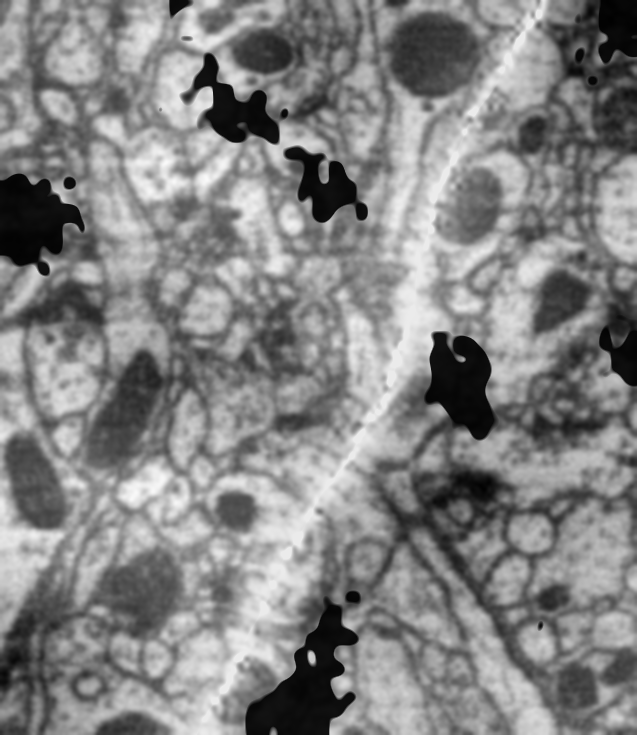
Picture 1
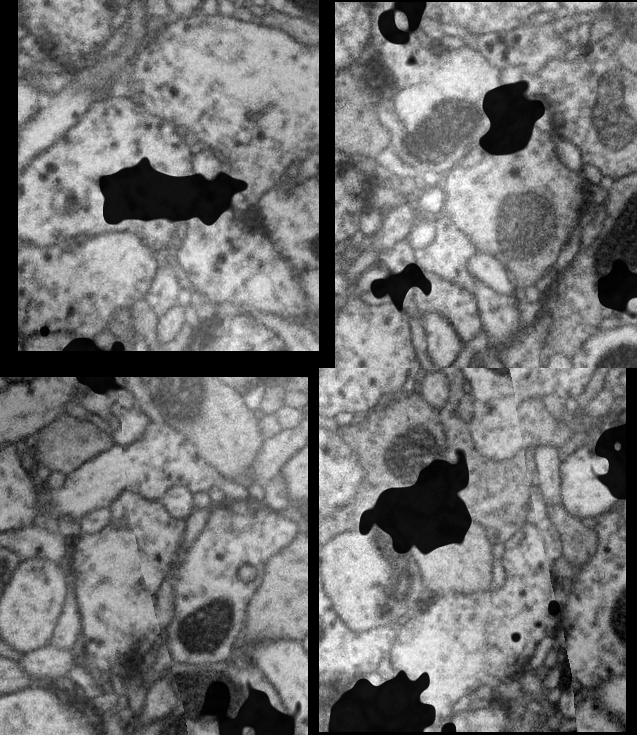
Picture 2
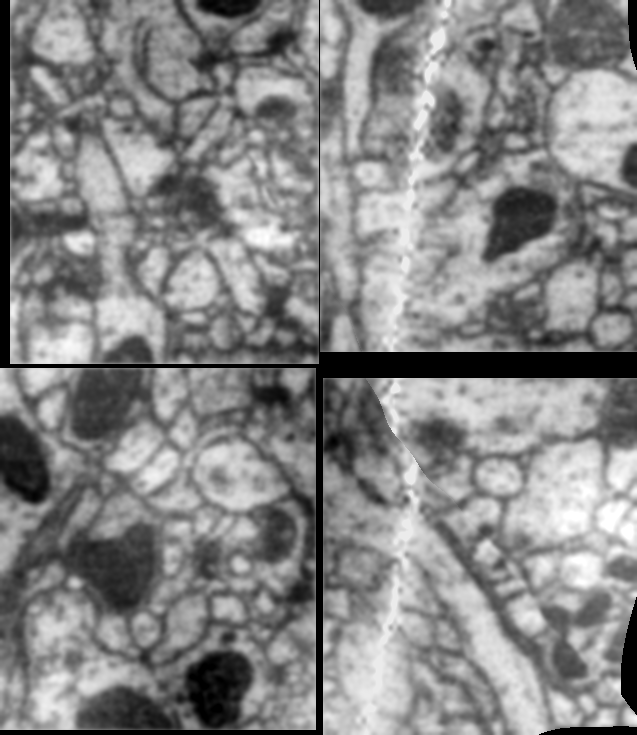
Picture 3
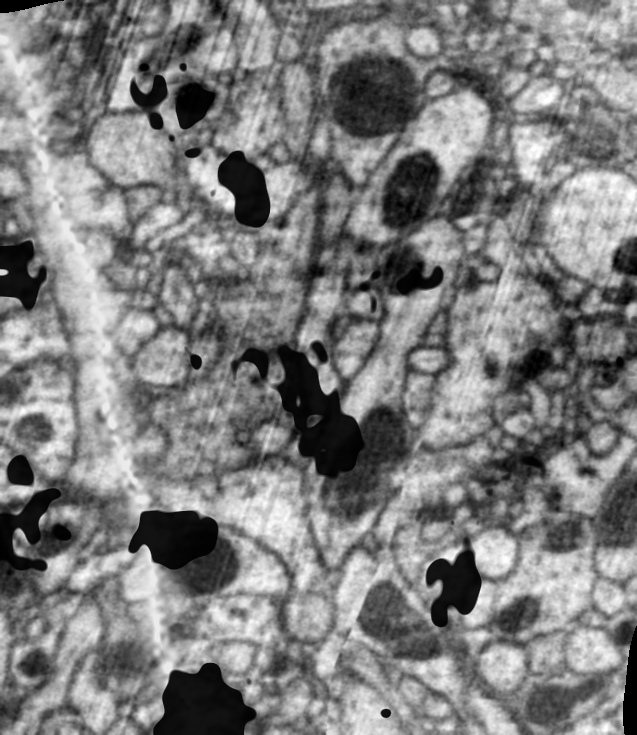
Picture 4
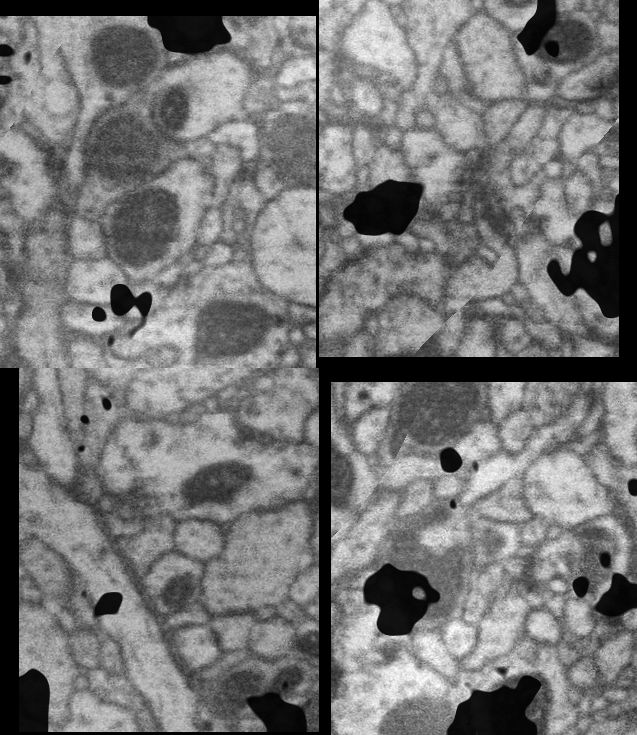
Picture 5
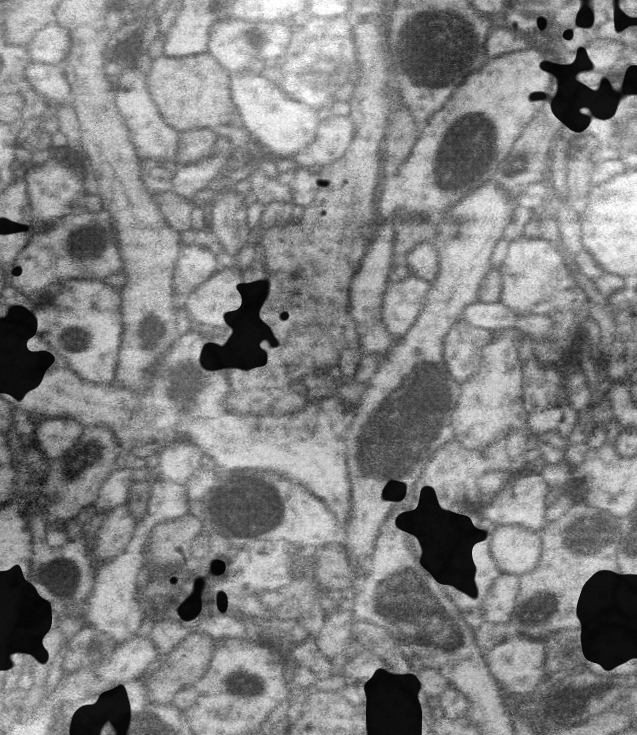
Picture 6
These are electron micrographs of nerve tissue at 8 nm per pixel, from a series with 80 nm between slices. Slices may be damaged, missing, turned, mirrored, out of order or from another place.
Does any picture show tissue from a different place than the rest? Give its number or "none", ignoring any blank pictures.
2

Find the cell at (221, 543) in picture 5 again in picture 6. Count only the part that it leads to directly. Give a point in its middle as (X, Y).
(515, 551)

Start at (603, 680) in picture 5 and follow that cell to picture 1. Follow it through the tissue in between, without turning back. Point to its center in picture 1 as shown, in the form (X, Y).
(408, 590)

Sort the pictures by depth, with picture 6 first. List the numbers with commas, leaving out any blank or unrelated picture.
6, 4, 1, 3, 5

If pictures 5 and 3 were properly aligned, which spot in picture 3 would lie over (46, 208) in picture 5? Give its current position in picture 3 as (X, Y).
(328, 137)

